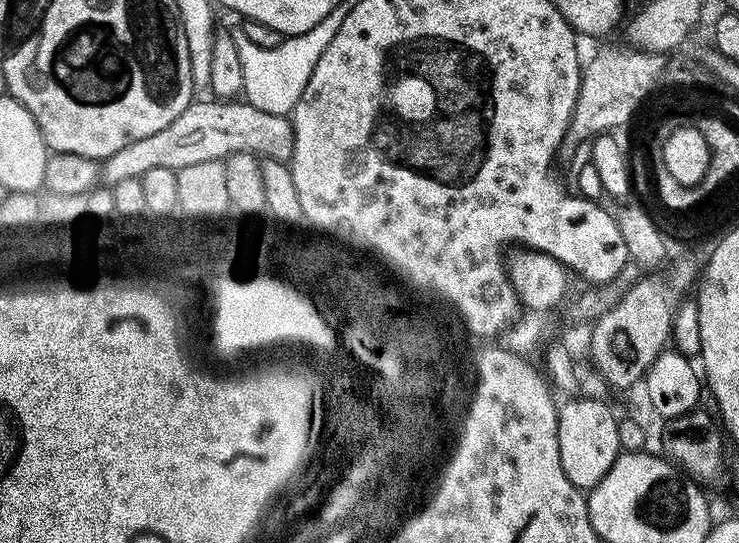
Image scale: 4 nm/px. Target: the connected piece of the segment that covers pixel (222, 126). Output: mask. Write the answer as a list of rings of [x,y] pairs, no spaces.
[[[207,99],[188,104],[186,110],[182,110],[170,126],[158,130],[158,134],[149,134],[146,138],[138,138],[138,142],[130,142],[130,146],[122,146],[122,150],[103,161],[103,179],[113,185],[122,182],[122,178],[144,176],[151,168],[177,172],[179,168],[194,166],[198,162],[225,161],[239,152],[252,152],[257,158],[291,161],[294,134],[288,116],[266,114],[266,110],[258,110],[247,102]]]

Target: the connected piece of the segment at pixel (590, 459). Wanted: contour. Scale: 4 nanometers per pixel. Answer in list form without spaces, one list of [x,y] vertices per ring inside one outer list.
[[[592,396],[568,398],[559,405],[558,418],[558,454],[566,478],[575,488],[591,490],[606,478],[610,466],[622,451],[618,442],[620,420],[602,401]]]

